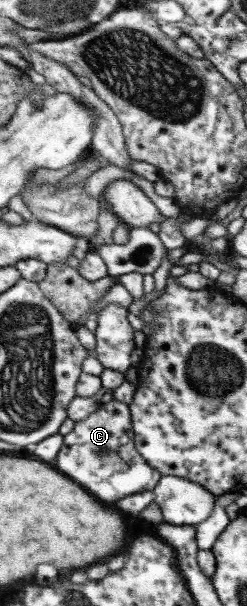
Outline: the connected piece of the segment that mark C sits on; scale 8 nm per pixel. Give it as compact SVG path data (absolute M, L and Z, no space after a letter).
M114 398L107 403L97 405L86 419L74 421L72 430L62 438L62 445L54 461L60 473L70 477L74 483L82 485L88 493L92 493L100 501L108 501L108 503L116 502L139 491L151 491L161 479L160 473L150 467L135 450L129 409L125 403L120 403Z

